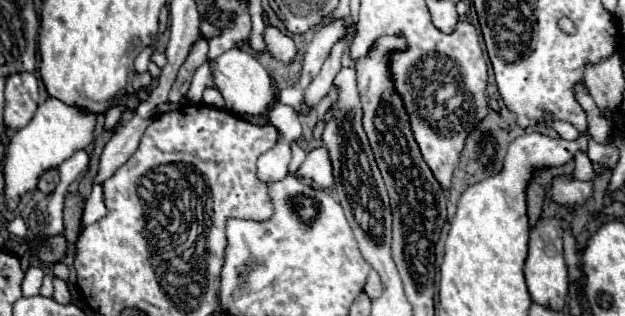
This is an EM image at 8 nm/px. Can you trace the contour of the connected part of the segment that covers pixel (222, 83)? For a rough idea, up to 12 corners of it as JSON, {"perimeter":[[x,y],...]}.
{"perimeter":[[230,49],[208,63],[226,109],[262,115],[274,85],[256,57]]}

